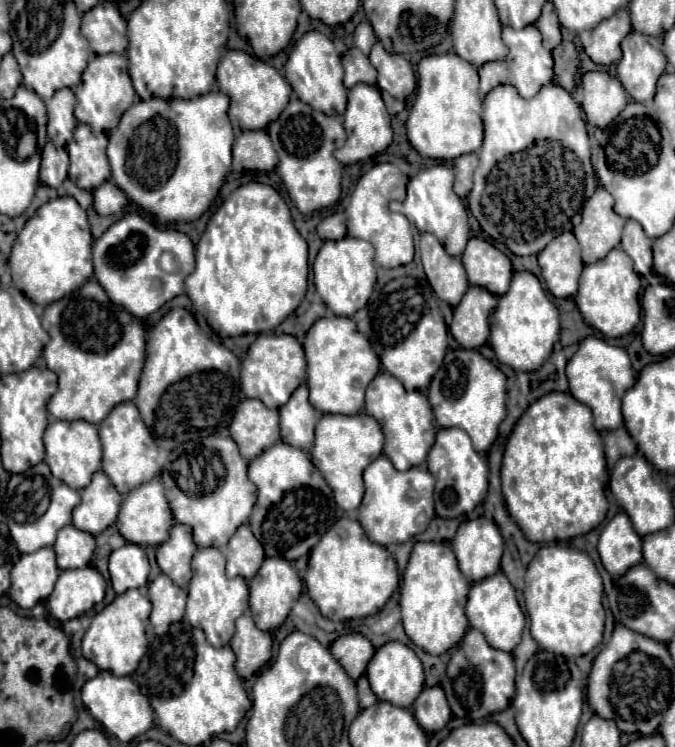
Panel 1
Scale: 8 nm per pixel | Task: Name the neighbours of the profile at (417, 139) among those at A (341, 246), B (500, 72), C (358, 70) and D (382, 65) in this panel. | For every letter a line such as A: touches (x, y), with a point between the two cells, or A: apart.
A: apart
B: touches (479, 84)
C: apart
D: touches (416, 82)

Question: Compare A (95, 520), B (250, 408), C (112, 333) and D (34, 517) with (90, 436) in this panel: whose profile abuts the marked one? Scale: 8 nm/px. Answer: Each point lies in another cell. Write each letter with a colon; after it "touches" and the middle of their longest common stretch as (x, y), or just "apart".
A: touches (90, 480)
B: apart
C: touches (75, 419)
D: touches (58, 478)

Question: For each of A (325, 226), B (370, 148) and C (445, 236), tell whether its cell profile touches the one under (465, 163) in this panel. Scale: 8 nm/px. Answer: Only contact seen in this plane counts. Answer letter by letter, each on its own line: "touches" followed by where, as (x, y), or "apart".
A: apart
B: apart
C: touches (454, 182)

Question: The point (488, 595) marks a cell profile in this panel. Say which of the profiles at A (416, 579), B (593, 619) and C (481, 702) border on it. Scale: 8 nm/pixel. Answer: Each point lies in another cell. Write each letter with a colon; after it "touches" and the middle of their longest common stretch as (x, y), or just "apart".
A: touches (465, 605)
B: touches (523, 609)
C: touches (488, 642)

